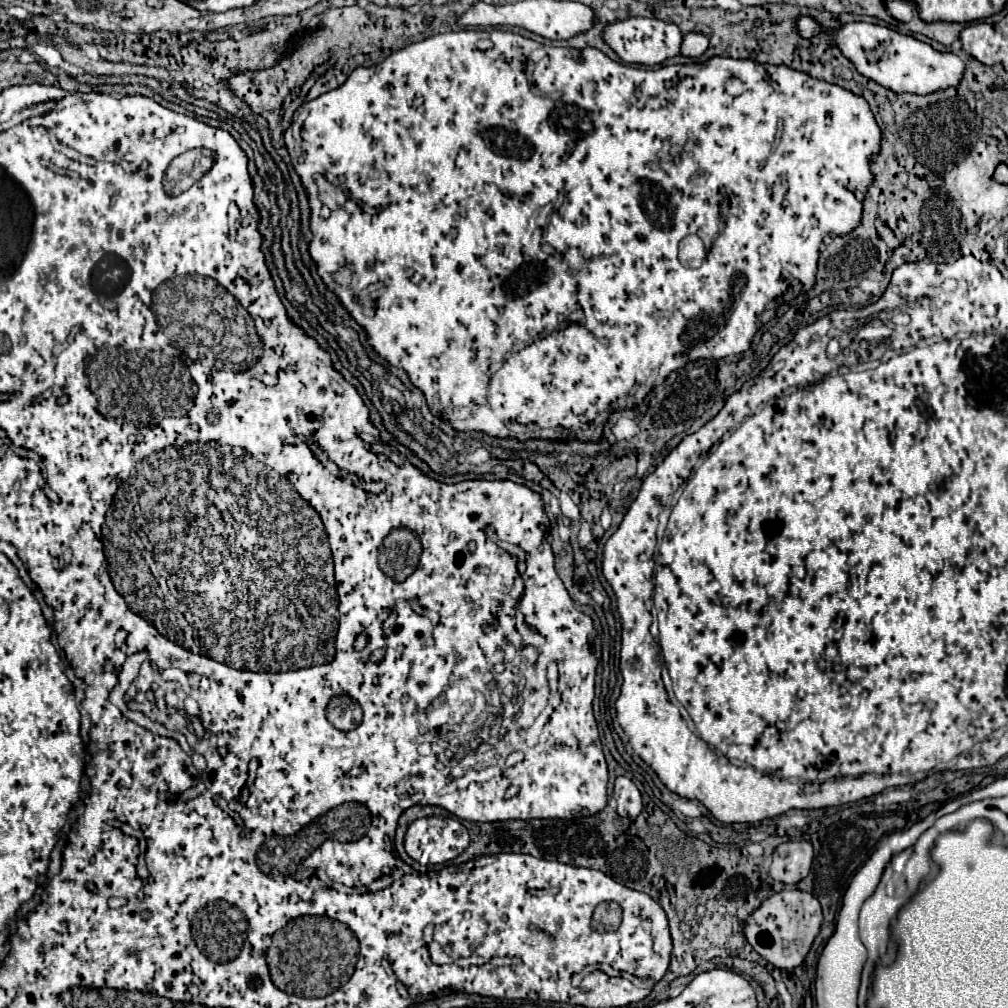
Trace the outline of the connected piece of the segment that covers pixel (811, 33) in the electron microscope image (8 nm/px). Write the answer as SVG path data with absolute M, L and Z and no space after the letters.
M798 16L796 22L794 22L794 26L796 26L796 32L802 38L814 38L814 36L824 34L820 22L816 18L810 18L810 16Z

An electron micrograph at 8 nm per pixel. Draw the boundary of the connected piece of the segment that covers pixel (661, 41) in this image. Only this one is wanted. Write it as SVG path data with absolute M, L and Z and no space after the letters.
M628 18L622 22L616 22L606 28L604 40L612 46L612 50L628 64L644 64L654 66L662 64L668 58L674 58L680 54L682 46L682 34L676 24L654 20L654 18Z

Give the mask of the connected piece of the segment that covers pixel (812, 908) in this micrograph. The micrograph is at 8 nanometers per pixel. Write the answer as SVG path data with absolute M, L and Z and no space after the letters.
M784 890L766 900L754 914L748 916L744 934L752 948L776 968L796 968L804 962L814 938L820 932L822 908L820 902L802 890Z

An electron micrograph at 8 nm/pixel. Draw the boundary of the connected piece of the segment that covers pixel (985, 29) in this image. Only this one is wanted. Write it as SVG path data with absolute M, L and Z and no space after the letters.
M986 22L970 24L960 32L960 42L962 42L964 52L986 66L998 64L998 56L992 46L992 38L994 38L994 28Z

